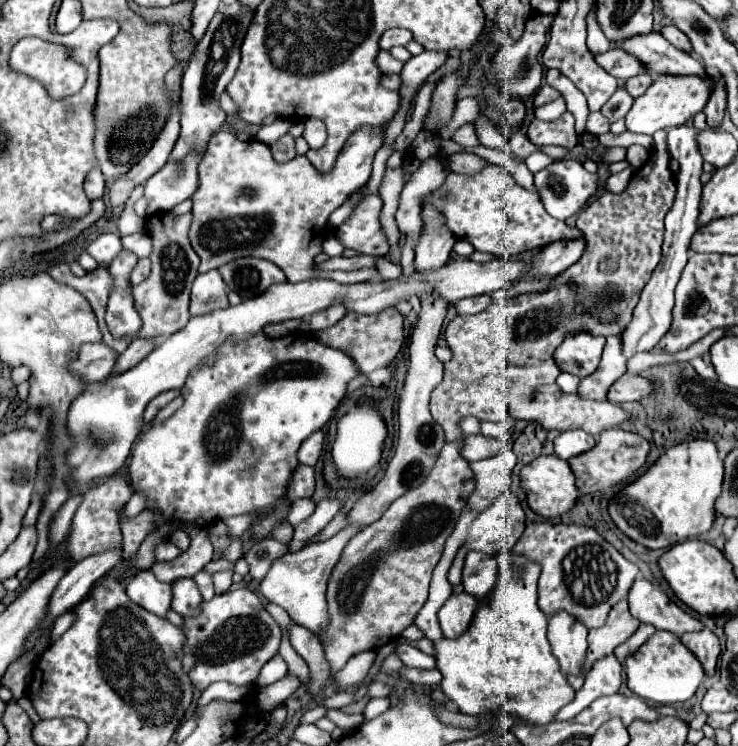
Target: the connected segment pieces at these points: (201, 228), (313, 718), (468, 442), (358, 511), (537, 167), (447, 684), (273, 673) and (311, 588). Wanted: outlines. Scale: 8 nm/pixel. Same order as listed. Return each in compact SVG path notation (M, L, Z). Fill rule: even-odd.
M367 127L359 129L347 139L335 169L321 175L303 155L277 165L269 145L253 139L241 141L233 133L217 131L199 165L201 185L191 195L193 223L189 239L201 259L199 273L219 269L223 263L231 263L239 257L257 257L283 269L291 283L303 279L331 279L335 283L351 285L375 279L375 269L359 273L319 271L313 259L323 249L321 245L327 237L329 215L345 203L347 195L369 181L371 163L381 145L383 135L375 135Z
M316 706L305 715L300 720L300 724L314 724L316 723L319 719L323 718L328 712L328 709L322 706Z
M467 435L463 439L461 455L471 463L475 459L487 459L501 451L501 443L497 439L489 439L483 435Z
M431 293L421 295L419 299L421 299L421 313L413 327L413 335L411 335L411 343L409 343L409 369L407 369L405 387L403 387L403 393L399 399L399 409L397 409L399 439L395 445L395 455L389 461L383 479L369 493L365 493L347 515L347 525L357 525L361 529L365 529L367 525L381 519L383 513L387 511L387 507L395 499L399 499L403 493L407 493L413 487L419 487L423 483L423 479L429 475L429 471L433 469L437 455L445 445L443 429L433 421L433 417L429 413L429 395L443 379L443 363L435 357L433 349L435 349L437 337L441 333L449 303L445 299L439 299L439 295L431 295Z
M537 151L532 153L529 157L525 159L525 163L530 170L534 174L539 172L540 170L547 167L549 164L553 163L554 159L546 156L544 153Z
M525 563L523 573L509 569L509 573L499 575L493 595L477 607L471 627L459 639L435 641L437 669L443 673L441 689L459 707L461 713L473 717L485 717L489 713L503 711L509 717L521 719L525 725L549 725L555 721L557 711L575 699L575 689L567 683L565 675L559 671L559 663L551 653L547 639L547 615L537 607L537 579L539 565Z
M269 661L261 673L259 673L259 679L257 679L257 685L269 685L269 683L275 683L279 679L283 679L287 675L287 663L285 661Z
M345 527L341 529L335 537L321 541L321 543L311 543L305 549L297 553L285 553L279 557L265 579L261 581L261 595L283 607L287 615L301 627L307 627L311 633L315 633L319 639L323 639L323 633L327 631L329 625L329 613L327 613L327 599L325 599L325 589L327 589L327 579L331 575L331 569L339 561L339 555L347 541L357 533L355 527Z

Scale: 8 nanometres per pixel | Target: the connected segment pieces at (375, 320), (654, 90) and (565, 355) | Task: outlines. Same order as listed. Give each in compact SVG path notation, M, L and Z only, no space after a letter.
M387 309L381 311L379 315L351 315L351 311L345 313L345 317L335 323L329 329L323 329L315 335L321 343L329 345L329 347L337 347L337 349L345 349L357 363L357 367L363 373L369 373L377 367L387 367L395 355L399 353L401 345L403 345L403 317L399 311L395 309Z
M659 75L653 79L653 85L633 101L633 107L629 109L625 117L625 125L633 133L645 133L653 135L659 129L671 129L685 125L691 117L695 117L703 107L707 105L707 99L711 97L711 83L715 83L713 77L699 77L699 75Z
M579 333L579 335L569 335L557 349L555 349L555 363L559 363L561 371L577 375L577 377L587 377L591 375L601 359L605 339Z

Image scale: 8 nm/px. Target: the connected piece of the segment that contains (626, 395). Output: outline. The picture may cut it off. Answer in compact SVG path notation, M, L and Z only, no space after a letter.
M625 373L611 385L611 391L607 391L607 401L611 403L639 401L649 393L651 393L651 383L647 379L643 379L641 375Z

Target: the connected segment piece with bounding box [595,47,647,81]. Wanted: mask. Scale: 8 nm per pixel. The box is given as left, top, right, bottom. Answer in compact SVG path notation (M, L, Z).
M609 49L603 55L595 55L595 61L607 71L611 73L615 79L623 79L627 81L629 77L635 77L643 71L647 71L647 67L643 67L639 63L639 59L635 59L635 55L627 55L627 51L623 49Z

